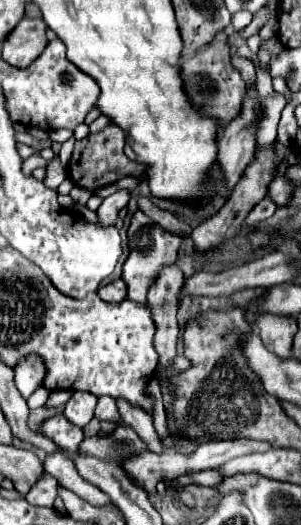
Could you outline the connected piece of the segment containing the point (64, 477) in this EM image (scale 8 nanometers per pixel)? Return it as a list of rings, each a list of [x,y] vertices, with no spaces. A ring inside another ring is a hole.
[[[49,455],[43,463],[45,471],[51,473],[61,487],[73,491],[77,497],[81,497],[83,501],[87,501],[93,507],[105,507],[105,505],[113,505],[113,501],[109,499],[109,495],[105,495],[101,489],[97,489],[95,485],[91,485],[89,481],[85,481],[77,469],[73,467],[73,463],[69,463],[69,459],[65,455]]]

